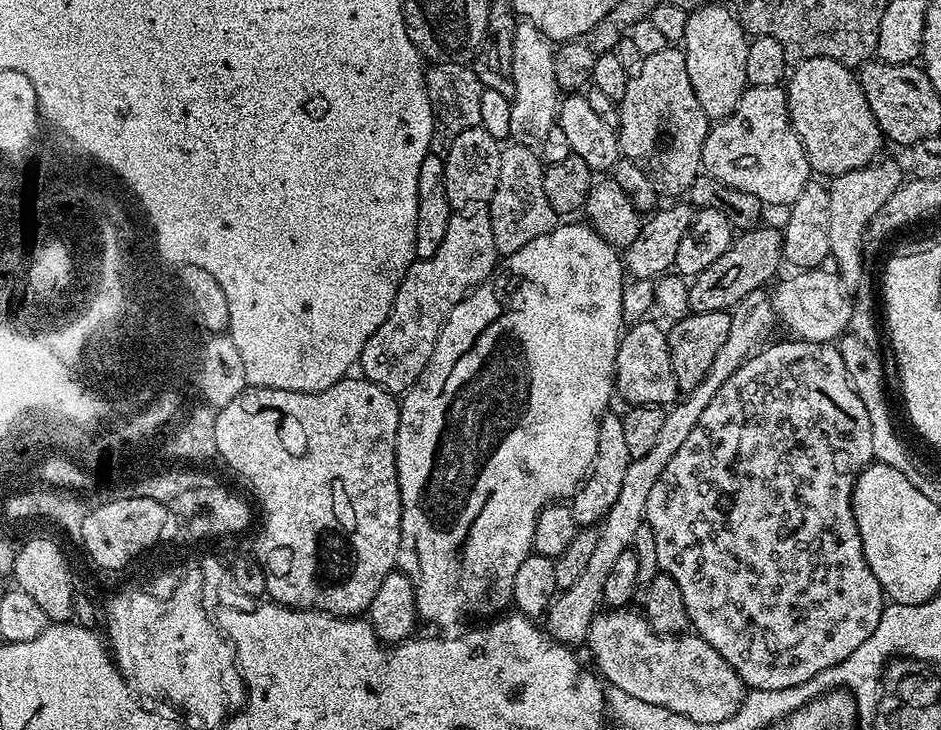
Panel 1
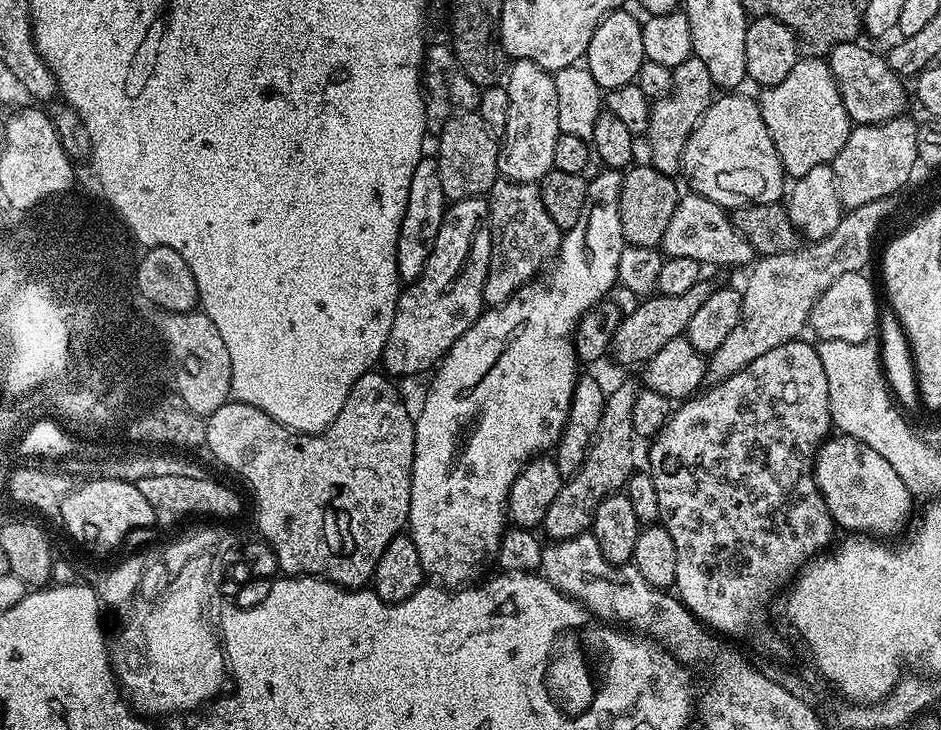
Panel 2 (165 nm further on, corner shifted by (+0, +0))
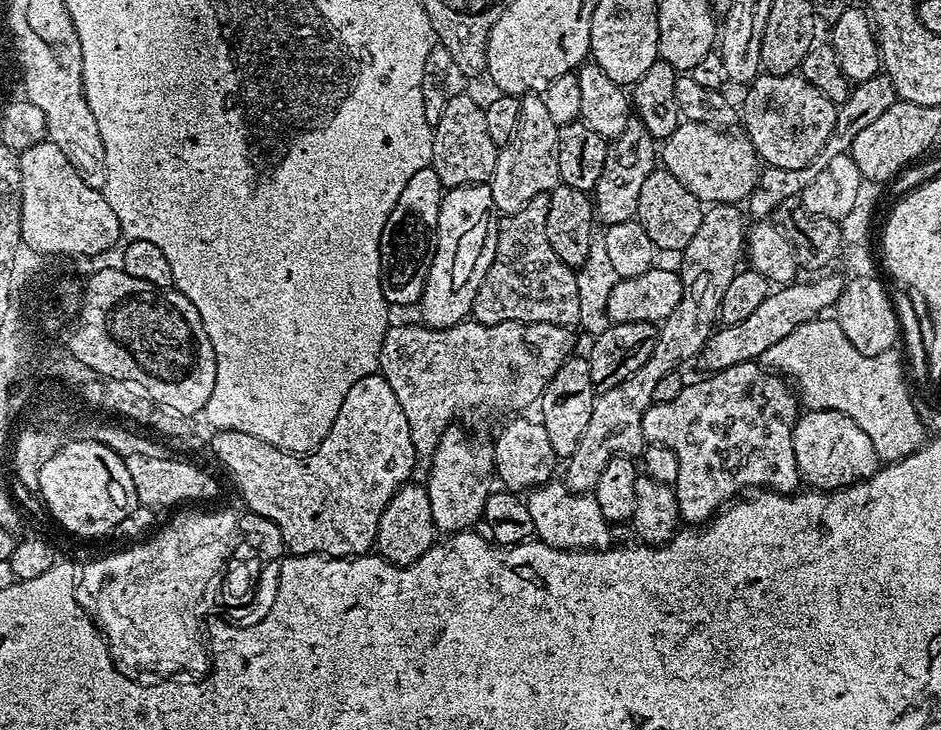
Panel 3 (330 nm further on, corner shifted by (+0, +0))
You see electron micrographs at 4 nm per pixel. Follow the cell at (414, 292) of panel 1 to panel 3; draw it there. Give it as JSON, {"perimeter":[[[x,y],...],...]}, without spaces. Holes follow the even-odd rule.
{"perimeter":[[[467,184],[461,188],[449,188],[441,195],[434,262],[430,266],[430,274],[424,283],[424,293],[418,305],[421,316],[419,319],[427,327],[449,328],[461,323],[471,313],[478,286],[482,286],[482,278],[486,278],[486,270],[492,261],[494,247],[490,239],[490,233],[494,228],[492,216],[494,217],[492,190],[488,184]]]}

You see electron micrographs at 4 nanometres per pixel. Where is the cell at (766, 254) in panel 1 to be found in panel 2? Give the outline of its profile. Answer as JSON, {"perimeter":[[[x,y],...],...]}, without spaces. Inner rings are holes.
{"perimeter":[[[701,282],[690,286],[690,290],[686,290],[686,294],[670,294],[669,296],[653,294],[641,299],[637,303],[640,305],[629,316],[627,313],[621,319],[618,330],[612,339],[611,359],[616,359],[620,364],[643,366],[648,363],[650,358],[654,358],[654,354],[658,354],[658,350],[662,350],[662,346],[666,346],[666,342],[670,342],[670,338],[685,335],[690,326],[690,318],[694,318],[698,306],[702,306],[702,302],[706,302],[710,291],[709,285],[706,286],[706,284]]]}

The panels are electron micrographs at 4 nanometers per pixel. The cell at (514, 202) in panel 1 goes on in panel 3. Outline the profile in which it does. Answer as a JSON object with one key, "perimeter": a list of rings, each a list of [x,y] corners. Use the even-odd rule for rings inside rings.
{"perimeter":[[[543,192],[522,210],[509,212],[499,221],[494,232],[492,261],[486,270],[486,278],[482,278],[482,286],[478,286],[476,297],[472,303],[471,319],[479,324],[497,324],[498,322],[522,322],[523,324],[558,324],[575,325],[580,316],[580,284],[576,281],[577,273],[554,254],[550,247],[550,238],[546,238],[546,213],[550,210],[550,198]]]}

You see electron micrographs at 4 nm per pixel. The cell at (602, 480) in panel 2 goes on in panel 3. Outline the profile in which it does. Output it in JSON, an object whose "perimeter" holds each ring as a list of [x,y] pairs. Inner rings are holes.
{"perimeter":[[[710,204],[705,207],[702,226],[698,226],[694,238],[690,238],[679,257],[682,298],[659,325],[656,345],[650,358],[646,358],[646,362],[642,362],[642,366],[638,366],[638,370],[634,370],[630,378],[597,395],[590,414],[590,423],[582,434],[582,442],[578,442],[578,450],[567,457],[568,469],[564,476],[562,472],[562,480],[571,492],[591,493],[598,478],[602,478],[602,470],[606,470],[615,456],[636,458],[643,453],[646,441],[642,434],[642,418],[653,403],[654,386],[662,379],[662,374],[677,371],[683,360],[688,360],[691,356],[692,359],[699,357],[717,323],[722,294],[726,294],[730,282],[734,282],[741,267],[742,257],[746,252],[746,223],[744,224],[745,213],[740,213],[740,210],[734,204]]]}

